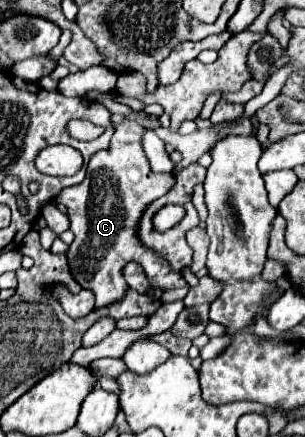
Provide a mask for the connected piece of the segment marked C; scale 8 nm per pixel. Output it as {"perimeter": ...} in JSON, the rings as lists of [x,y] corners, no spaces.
{"perimeter":[[[135,120],[115,124],[115,136],[111,138],[109,148],[91,156],[85,180],[77,186],[61,190],[57,196],[57,200],[63,200],[63,206],[67,208],[71,232],[75,234],[69,248],[71,272],[83,288],[89,288],[95,294],[95,308],[117,304],[123,298],[128,285],[122,269],[129,260],[143,266],[153,288],[169,290],[189,286],[183,274],[171,272],[171,268],[163,264],[163,258],[149,248],[143,248],[139,240],[135,240],[135,220],[139,220],[139,212],[143,212],[151,200],[163,196],[175,182],[173,174],[151,172],[149,160],[141,148],[143,130],[145,128]]]}

